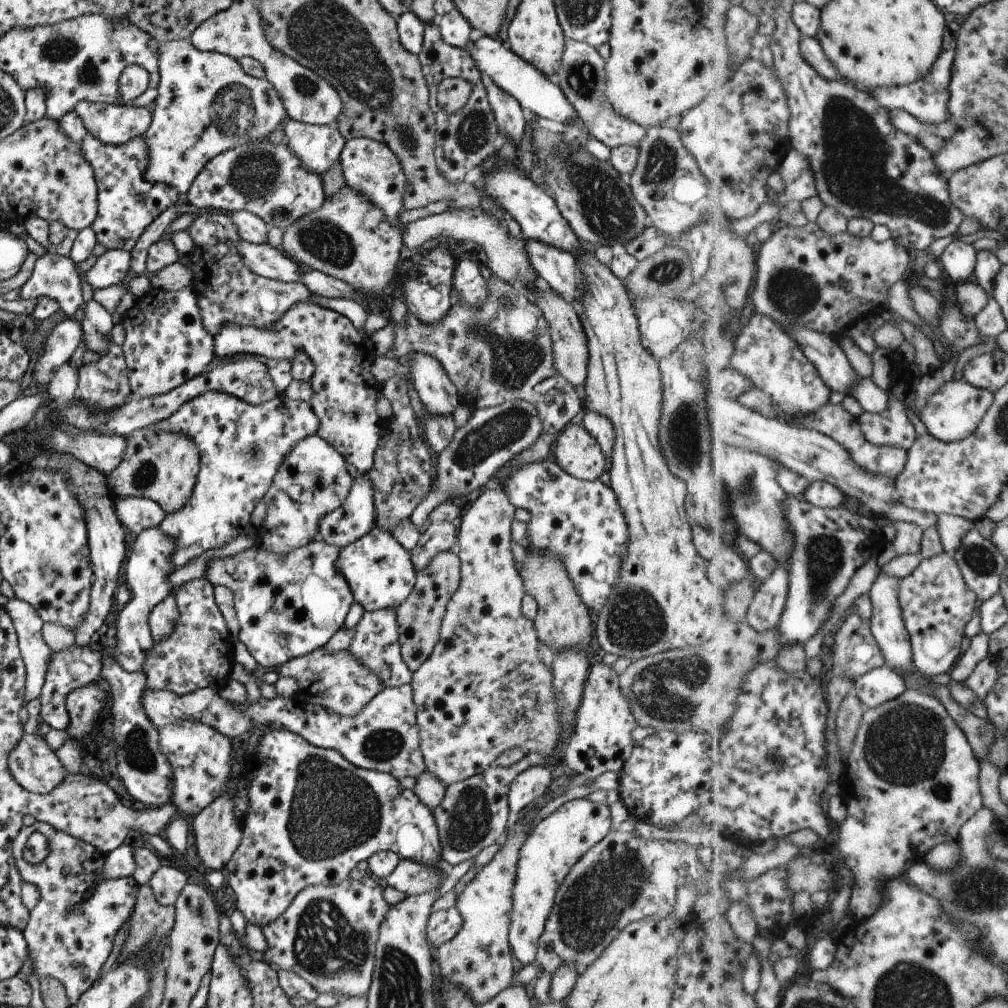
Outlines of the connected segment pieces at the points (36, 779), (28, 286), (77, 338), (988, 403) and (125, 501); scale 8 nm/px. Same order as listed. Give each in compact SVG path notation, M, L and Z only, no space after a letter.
M25 733L20 737L12 752L8 753L8 768L20 786L28 792L46 794L59 785L68 772L64 770L56 753L48 746L45 738L38 734Z
M51 251L38 257L33 275L20 289L20 299L50 297L59 302L60 311L74 316L83 304L80 284L75 262L70 257L62 257Z
M69 318L58 323L49 334L47 344L38 353L34 368L36 384L48 384L52 371L70 361L82 340L83 326L80 321Z
M955 378L931 397L922 412L921 419L935 437L949 443L962 442L976 434L992 406L994 406L994 391L972 386L964 378Z
M112 497L115 512L125 528L138 534L150 527L158 527L167 512L148 497Z

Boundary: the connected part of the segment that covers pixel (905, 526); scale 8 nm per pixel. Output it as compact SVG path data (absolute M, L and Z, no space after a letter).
M896 522L897 536L892 543L883 545L884 558L894 560L904 554L920 556L925 530L922 526L910 522Z

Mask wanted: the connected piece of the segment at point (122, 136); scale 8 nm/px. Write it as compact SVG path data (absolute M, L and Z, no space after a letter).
M83 100L76 103L75 111L83 120L83 126L98 140L106 144L121 145L134 137L144 137L151 123L151 109L132 105L95 103Z

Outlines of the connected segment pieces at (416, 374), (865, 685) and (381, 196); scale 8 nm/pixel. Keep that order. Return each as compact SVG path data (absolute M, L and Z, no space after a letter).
M408 352L397 359L378 356L371 366L371 373L379 382L396 375L404 377L407 382L412 383L413 389L418 393L419 400L428 413L452 415L456 406L461 402L459 392L441 362L426 353Z
M886 664L856 680L857 694L868 708L876 708L903 696L909 689L904 674Z
M358 137L345 142L339 156L341 169L346 185L352 187L357 193L363 194L374 206L384 211L385 217L393 225L403 230L404 224L399 222L399 213L404 206L403 198L407 186L399 160L383 142L378 142L366 137Z

